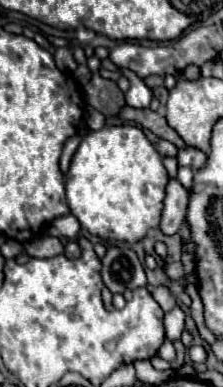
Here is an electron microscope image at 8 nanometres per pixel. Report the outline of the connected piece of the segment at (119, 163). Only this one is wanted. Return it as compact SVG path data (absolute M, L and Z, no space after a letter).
M106 125L98 131L90 131L82 139L82 143L78 145L70 161L64 187L66 187L66 201L70 207L70 213L80 221L84 229L88 229L92 235L98 235L102 239L136 243L144 239L152 227L160 225L166 183L168 183L168 173L162 165L160 153L152 147L152 143L148 141L148 137L140 127Z

